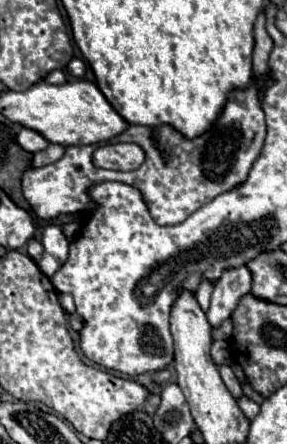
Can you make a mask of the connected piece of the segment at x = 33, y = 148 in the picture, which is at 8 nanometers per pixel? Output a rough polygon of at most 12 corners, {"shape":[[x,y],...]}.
{"shape":[[22,128],[18,144],[40,152],[48,140],[30,128]]}

